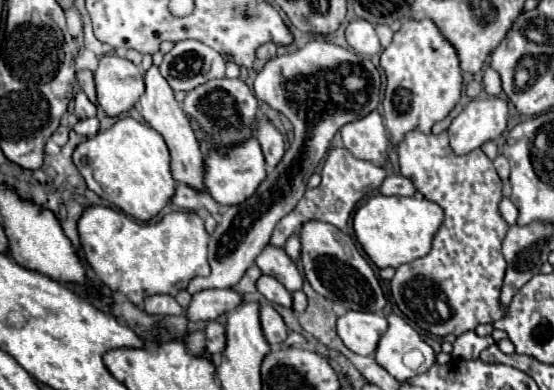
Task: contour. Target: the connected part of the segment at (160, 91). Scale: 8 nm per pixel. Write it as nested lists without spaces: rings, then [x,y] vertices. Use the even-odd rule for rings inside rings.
[[[150,67],[146,73],[146,91],[140,97],[140,113],[142,117],[164,137],[168,149],[170,149],[170,167],[172,167],[172,177],[178,183],[184,183],[196,191],[206,193],[204,187],[204,171],[206,171],[206,157],[200,149],[200,143],[194,135],[194,129],[190,125],[190,119],[186,117],[186,113],[180,109],[180,105],[176,103],[172,89],[168,85],[168,81],[160,75],[158,67]]]

